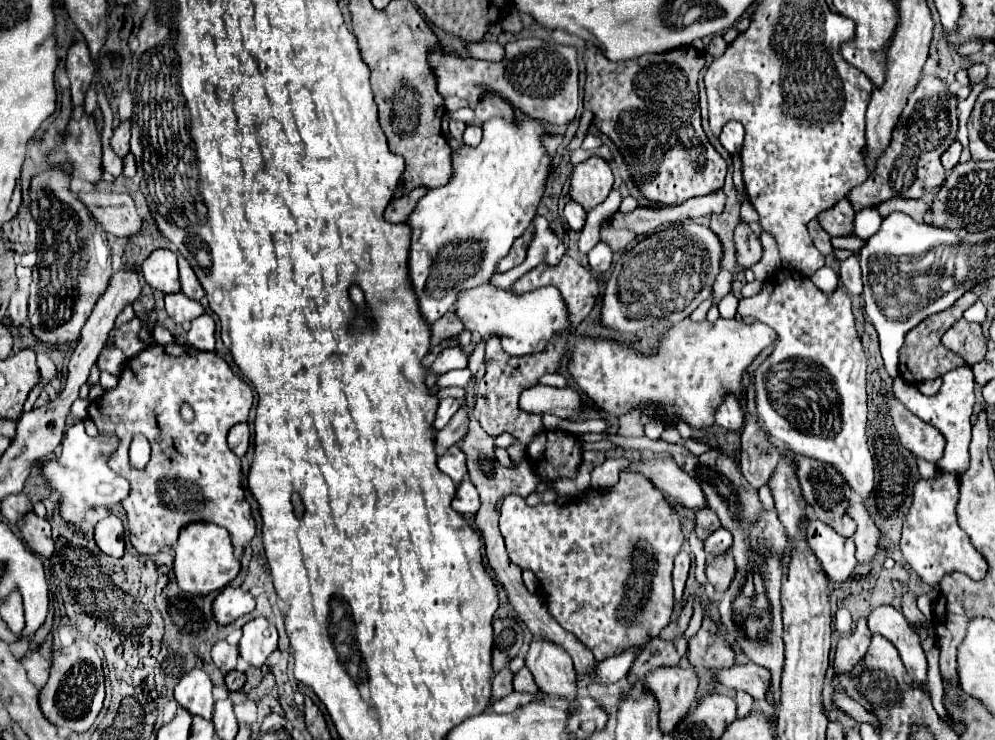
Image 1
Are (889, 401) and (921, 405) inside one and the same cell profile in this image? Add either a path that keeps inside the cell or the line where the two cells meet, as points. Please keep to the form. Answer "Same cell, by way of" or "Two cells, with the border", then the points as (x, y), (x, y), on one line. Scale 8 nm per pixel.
Two cells, with the border (892, 394), (912, 414), (918, 416), (926, 424), (931, 424), (944, 435), (944, 453), (942, 458), (935, 463)

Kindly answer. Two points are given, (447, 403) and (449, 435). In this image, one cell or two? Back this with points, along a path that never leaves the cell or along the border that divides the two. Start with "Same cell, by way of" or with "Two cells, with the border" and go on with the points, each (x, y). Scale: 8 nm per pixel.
Two cells, with the border (435, 433), (442, 430), (450, 421), (450, 418), (462, 406)

